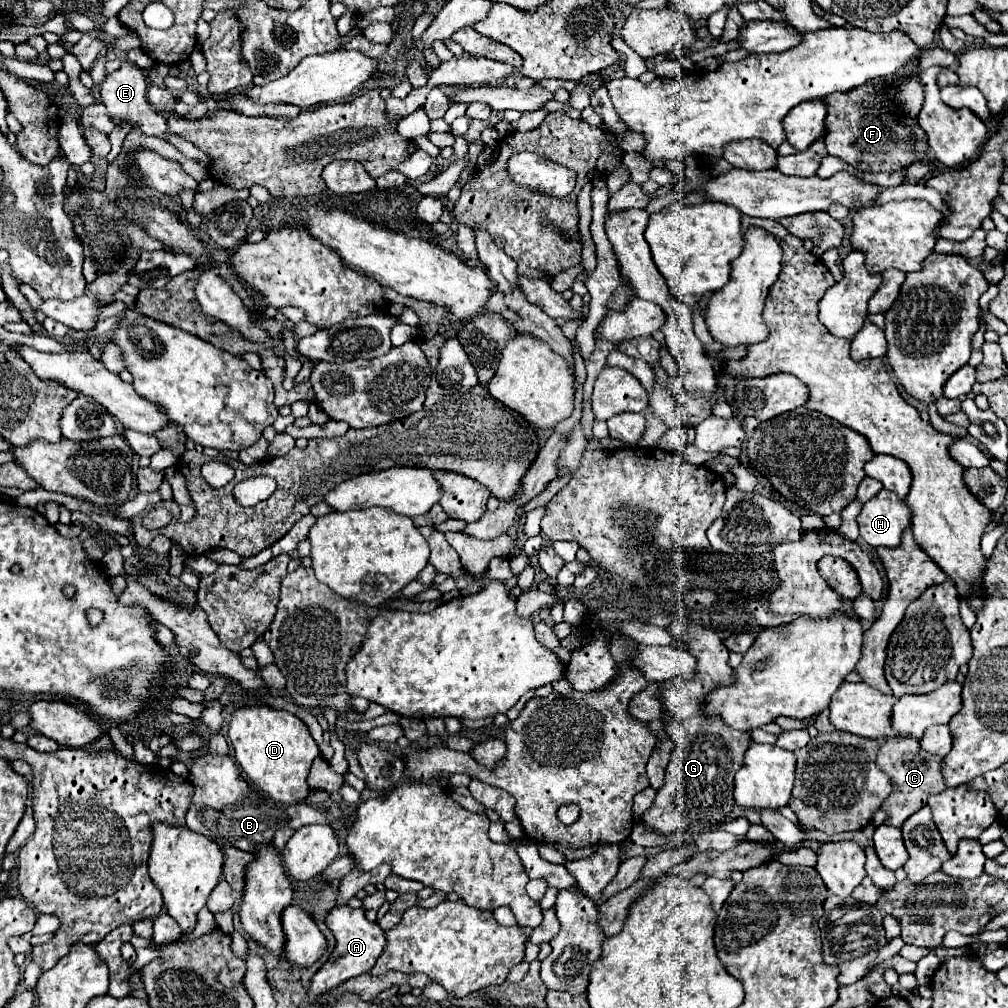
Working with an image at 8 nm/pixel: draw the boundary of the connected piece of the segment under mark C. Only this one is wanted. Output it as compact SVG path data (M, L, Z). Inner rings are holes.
M894 738L884 740L876 760L878 760L880 768L886 770L886 774L892 780L892 786L894 786L892 794L882 804L882 810L886 812L884 824L902 826L910 814L914 814L926 806L928 796L940 794L942 790L946 790L944 776L942 776L942 760L944 758L938 754L924 752L920 748L918 740L894 740Z

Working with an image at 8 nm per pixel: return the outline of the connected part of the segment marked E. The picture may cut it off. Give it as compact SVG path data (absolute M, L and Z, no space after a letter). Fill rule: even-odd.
M124 60L120 64L118 70L114 70L112 74L106 76L106 82L102 82L102 102L106 104L108 108L108 114L112 116L114 122L120 122L122 118L130 120L132 124L140 124L142 132L148 134L148 136L158 136L162 140L168 140L170 144L176 146L176 150L180 150L186 158L198 162L200 166L210 166L210 156L204 154L200 148L196 148L192 142L180 138L178 134L172 134L168 132L168 122L166 118L162 118L162 114L156 114L156 110L148 104L148 98L146 98L146 90L148 90L148 84L146 84L146 70L138 68L134 62L130 60Z

